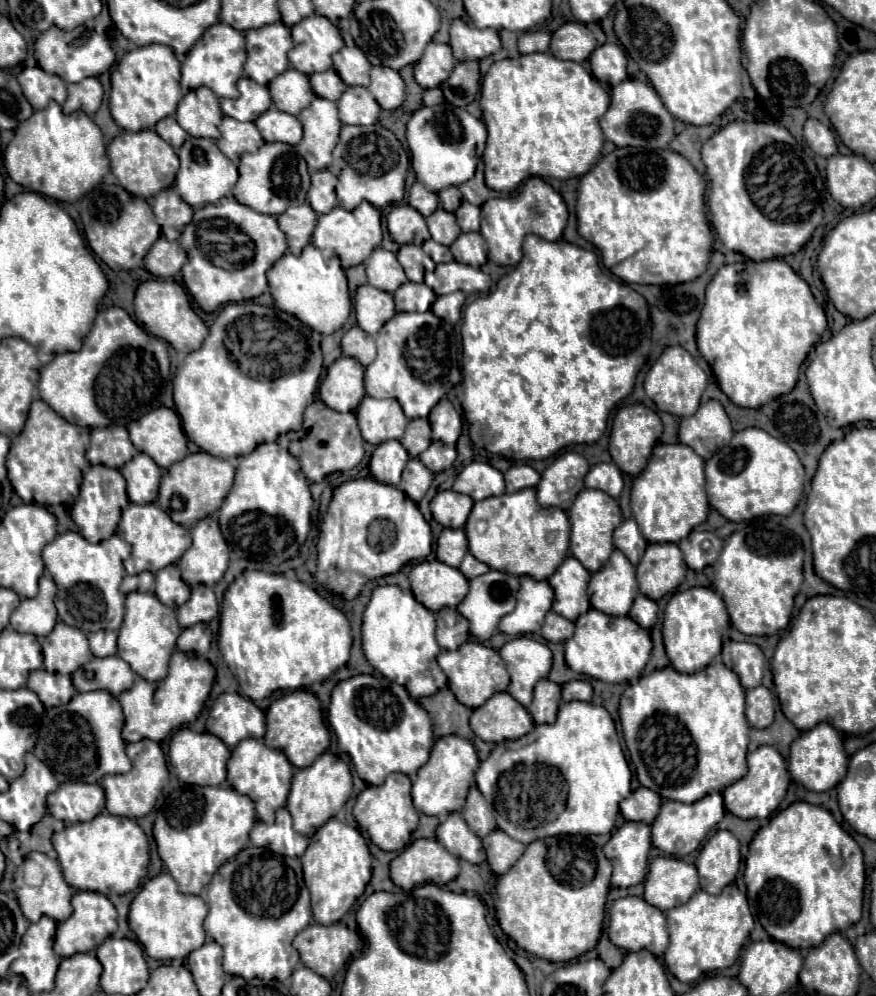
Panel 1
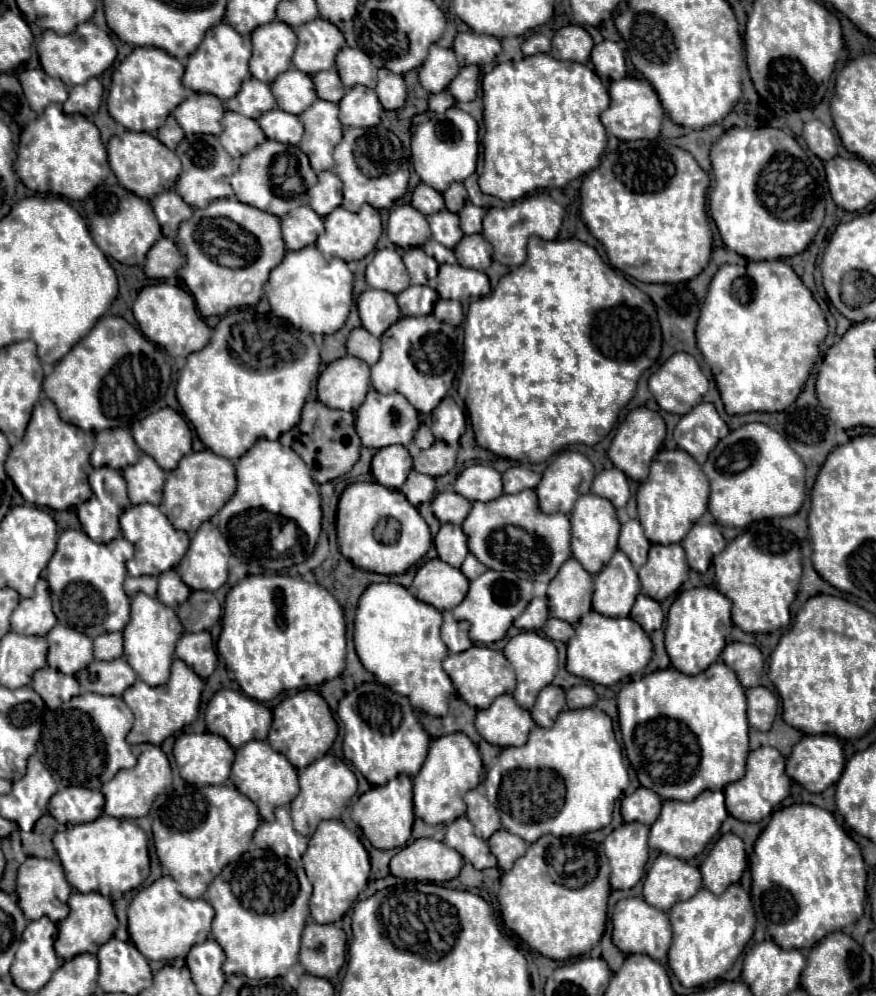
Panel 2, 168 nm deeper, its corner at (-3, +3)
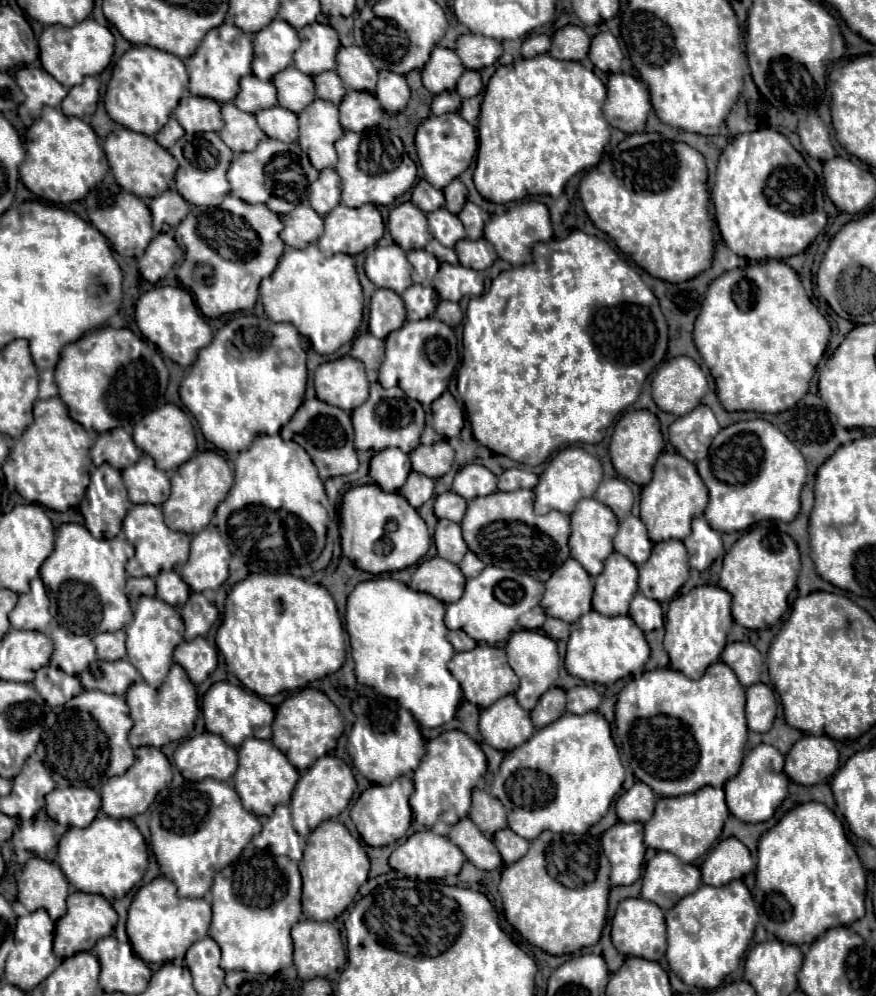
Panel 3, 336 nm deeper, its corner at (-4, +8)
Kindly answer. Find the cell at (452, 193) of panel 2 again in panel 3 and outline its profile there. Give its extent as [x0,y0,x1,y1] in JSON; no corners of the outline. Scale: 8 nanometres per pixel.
[443,180,467,214]

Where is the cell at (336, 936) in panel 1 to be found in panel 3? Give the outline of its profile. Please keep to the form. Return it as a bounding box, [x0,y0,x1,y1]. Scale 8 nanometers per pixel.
[293,918,347,980]

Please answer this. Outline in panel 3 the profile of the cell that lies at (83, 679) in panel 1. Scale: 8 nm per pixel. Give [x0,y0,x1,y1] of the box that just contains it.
[79,658,139,696]

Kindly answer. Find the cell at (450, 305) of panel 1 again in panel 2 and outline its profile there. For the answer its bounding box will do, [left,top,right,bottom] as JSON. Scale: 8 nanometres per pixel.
[432,299,464,327]

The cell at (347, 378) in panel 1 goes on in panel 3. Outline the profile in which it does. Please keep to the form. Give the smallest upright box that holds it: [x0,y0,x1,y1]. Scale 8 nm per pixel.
[315,356,369,410]

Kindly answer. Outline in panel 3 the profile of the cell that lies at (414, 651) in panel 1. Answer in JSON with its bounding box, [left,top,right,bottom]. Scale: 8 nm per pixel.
[345,578,463,728]

